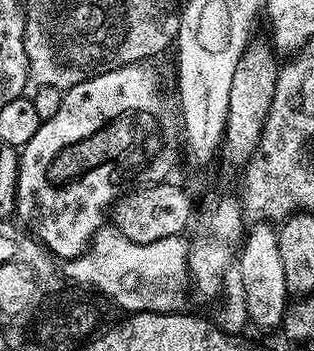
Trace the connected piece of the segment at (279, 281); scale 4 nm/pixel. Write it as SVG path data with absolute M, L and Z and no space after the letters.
M256 223L247 230L238 253L239 289L243 294L247 320L260 329L281 328L284 312L290 304L286 275L282 272L282 259L278 256L276 229L268 223Z

